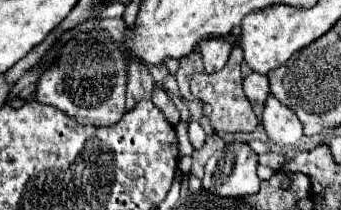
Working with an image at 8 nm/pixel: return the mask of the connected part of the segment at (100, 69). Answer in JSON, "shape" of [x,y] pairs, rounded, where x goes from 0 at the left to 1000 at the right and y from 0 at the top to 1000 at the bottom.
{"shape":[[[299,133],[229,143],[199,200],[182,200],[164,305],[147,305],[117,362],[106,400],[106,476],[182,524],[229,590],[328,600],[370,533],[370,390],[375,286],[323,152]]]}

